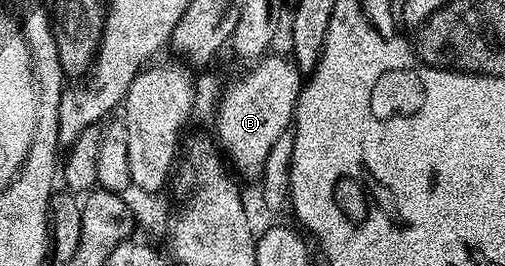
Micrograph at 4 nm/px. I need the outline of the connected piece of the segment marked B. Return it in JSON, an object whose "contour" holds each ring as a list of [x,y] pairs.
{"contour":[[[264,55],[257,60],[249,72],[224,85],[215,108],[215,130],[233,164],[237,167],[236,175],[242,181],[249,180],[258,185],[263,179],[264,166],[272,148],[284,139],[296,119],[298,96],[303,87],[303,74],[290,57]]]}

